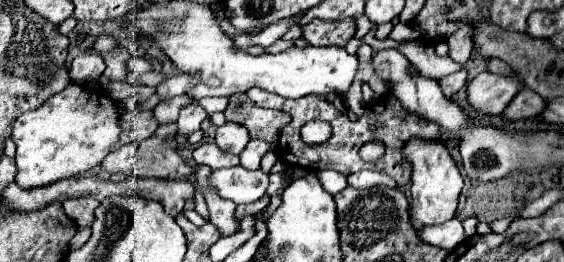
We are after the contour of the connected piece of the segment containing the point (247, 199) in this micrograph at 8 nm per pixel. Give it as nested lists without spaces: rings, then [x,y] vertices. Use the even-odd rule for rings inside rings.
[[[242,166],[212,170],[208,176],[208,188],[234,204],[250,204],[264,196],[268,188],[268,174],[262,170],[246,170]]]

